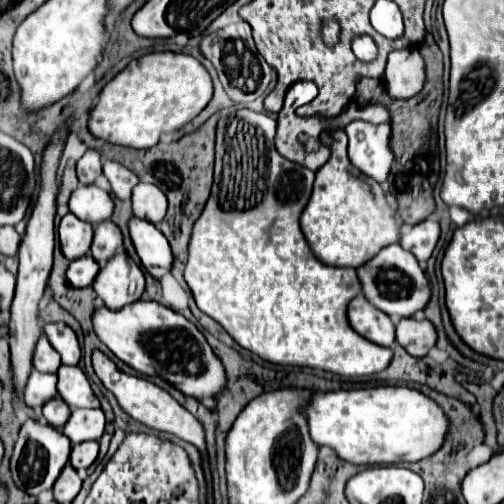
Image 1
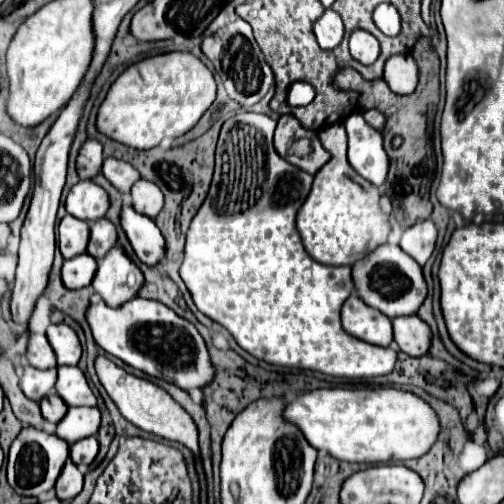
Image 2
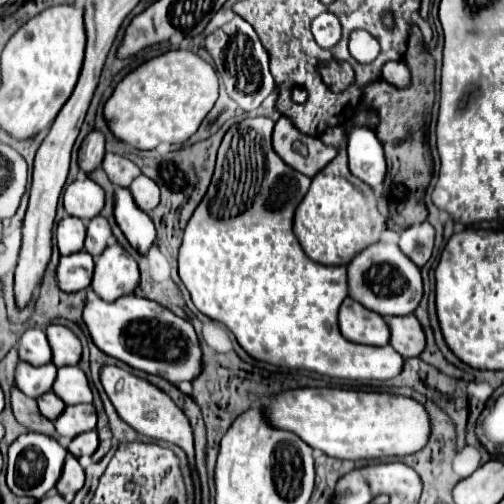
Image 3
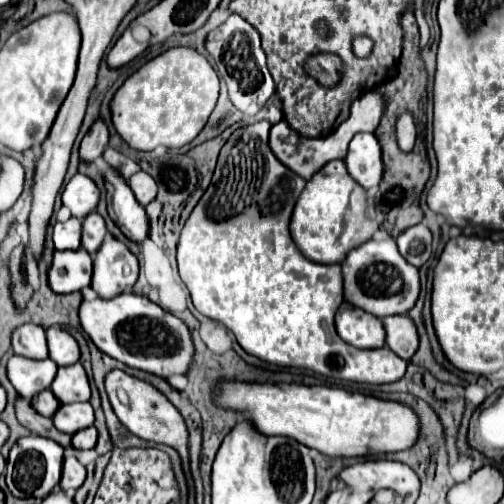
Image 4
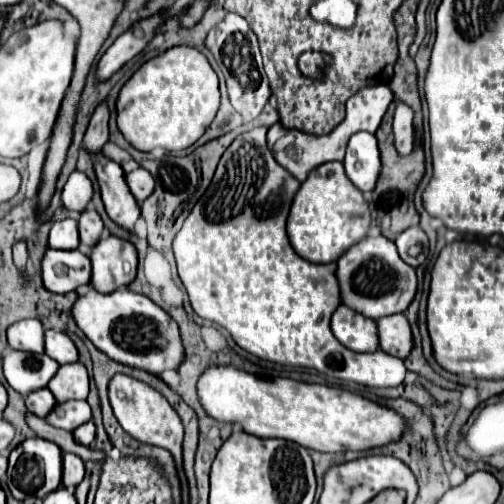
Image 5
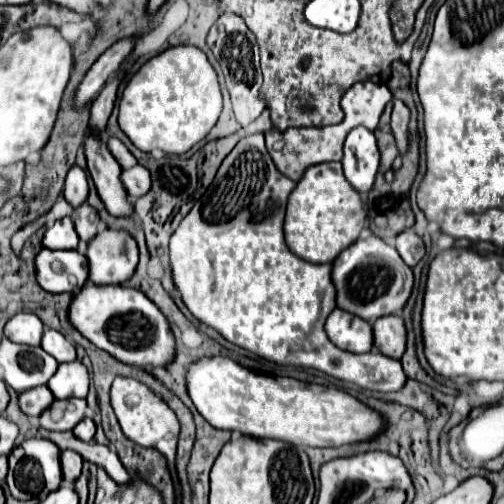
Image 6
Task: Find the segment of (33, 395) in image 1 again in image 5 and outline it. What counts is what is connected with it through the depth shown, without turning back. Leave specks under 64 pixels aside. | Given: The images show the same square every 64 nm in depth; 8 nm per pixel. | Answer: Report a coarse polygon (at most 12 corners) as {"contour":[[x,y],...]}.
{"contour":[[8,350],[4,376],[22,396],[46,386],[60,364]]}

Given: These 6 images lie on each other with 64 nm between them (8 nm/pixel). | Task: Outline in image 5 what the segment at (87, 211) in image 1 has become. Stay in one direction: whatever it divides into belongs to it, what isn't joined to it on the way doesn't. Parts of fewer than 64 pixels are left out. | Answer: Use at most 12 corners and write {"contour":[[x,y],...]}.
{"contour":[[80,170],[68,176],[62,202],[82,212],[92,198],[92,182]]}

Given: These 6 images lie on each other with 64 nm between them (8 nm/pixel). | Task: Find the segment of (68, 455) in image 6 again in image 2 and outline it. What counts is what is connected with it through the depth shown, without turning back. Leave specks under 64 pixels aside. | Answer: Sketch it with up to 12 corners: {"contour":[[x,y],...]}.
{"contour":[[68,458],[60,480],[56,480],[56,496],[70,502],[80,494],[84,476]]}

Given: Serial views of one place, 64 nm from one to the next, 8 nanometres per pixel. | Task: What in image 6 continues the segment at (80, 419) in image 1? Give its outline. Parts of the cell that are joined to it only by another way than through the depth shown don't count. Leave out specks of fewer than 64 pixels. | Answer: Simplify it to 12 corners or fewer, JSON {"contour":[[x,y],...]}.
{"contour":[[54,400],[38,418],[48,432],[72,430],[86,416],[86,400]]}

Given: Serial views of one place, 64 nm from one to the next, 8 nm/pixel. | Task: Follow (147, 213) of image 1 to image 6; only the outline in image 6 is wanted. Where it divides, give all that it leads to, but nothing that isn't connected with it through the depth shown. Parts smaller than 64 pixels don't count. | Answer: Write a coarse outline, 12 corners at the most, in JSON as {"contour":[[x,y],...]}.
{"contour":[[140,164],[122,170],[130,196],[150,190],[150,172]]}

